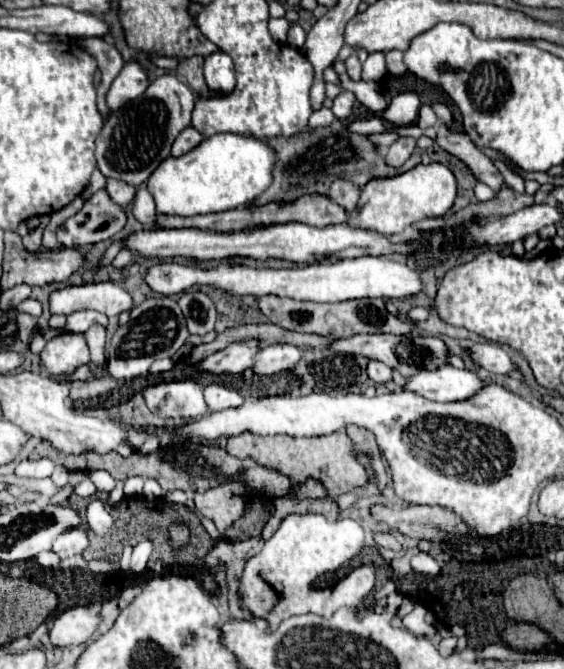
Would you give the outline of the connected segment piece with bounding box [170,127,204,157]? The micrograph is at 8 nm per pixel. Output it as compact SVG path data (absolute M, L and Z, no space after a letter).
M188 127L188 129L184 129L178 137L176 137L176 141L174 141L174 145L172 145L172 157L182 157L182 155L186 155L188 151L192 151L200 141L202 141L204 137L196 131L196 129L192 129L192 127Z

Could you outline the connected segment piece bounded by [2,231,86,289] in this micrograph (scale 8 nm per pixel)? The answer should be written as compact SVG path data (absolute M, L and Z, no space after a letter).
M6 231L4 233L4 275L2 275L2 289L20 285L20 283L28 283L28 285L48 285L48 283L62 283L68 281L68 277L72 273L76 273L78 269L86 267L86 257L84 253L76 251L76 249L56 249L56 251L36 251L30 253L28 249L24 249L22 239L16 231Z

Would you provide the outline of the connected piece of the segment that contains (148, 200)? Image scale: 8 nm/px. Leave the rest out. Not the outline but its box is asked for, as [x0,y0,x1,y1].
[134,185,156,227]

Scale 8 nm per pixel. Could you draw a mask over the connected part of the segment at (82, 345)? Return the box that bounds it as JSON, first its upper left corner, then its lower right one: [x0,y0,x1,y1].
[40,333,90,377]

